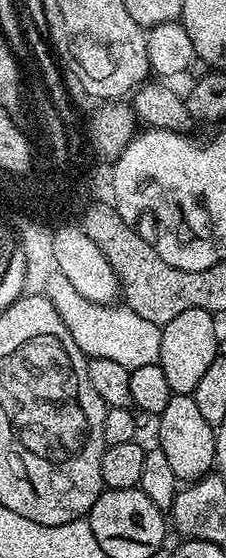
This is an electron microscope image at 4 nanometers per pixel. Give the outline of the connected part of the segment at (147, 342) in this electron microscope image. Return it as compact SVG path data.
M56 274L47 282L44 294L56 306L64 326L87 358L109 358L111 362L120 362L120 366L128 369L158 362L162 337L159 325L140 318L140 314L125 306L113 308L110 304L97 304L96 301L89 300L77 288L79 285L66 276L69 275Z

